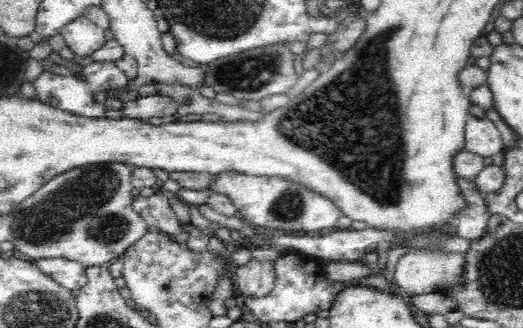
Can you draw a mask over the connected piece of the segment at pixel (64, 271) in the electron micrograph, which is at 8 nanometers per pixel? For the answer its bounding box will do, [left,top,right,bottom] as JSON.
[33,259,88,293]

